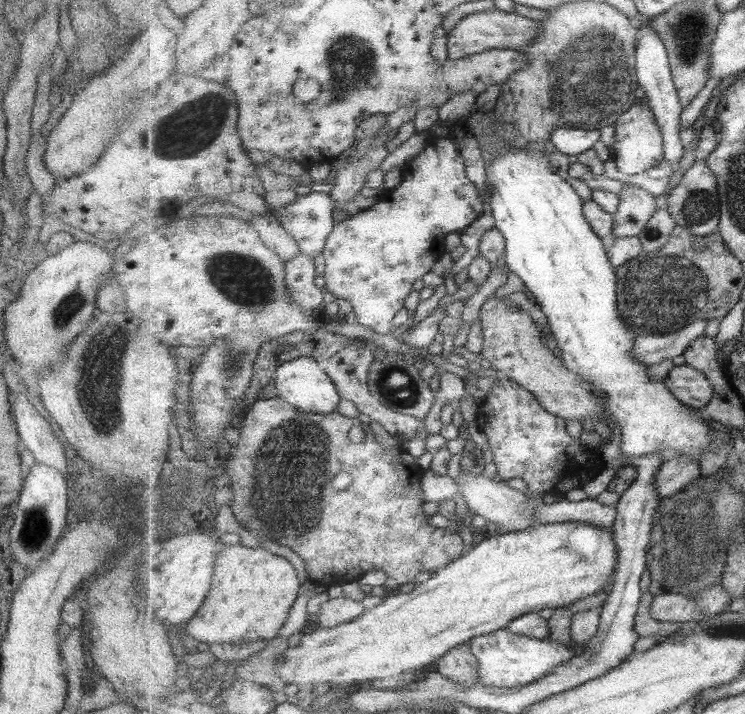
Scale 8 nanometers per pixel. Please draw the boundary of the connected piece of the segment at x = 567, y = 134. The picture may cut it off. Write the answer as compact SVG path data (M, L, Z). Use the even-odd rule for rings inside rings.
M558 128L556 132L552 132L551 141L560 154L578 157L594 149L600 138L602 138L602 132L596 130Z

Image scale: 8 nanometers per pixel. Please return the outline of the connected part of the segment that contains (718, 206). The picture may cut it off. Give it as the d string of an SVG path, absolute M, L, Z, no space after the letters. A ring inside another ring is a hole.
M698 159L683 177L682 182L670 191L668 198L669 211L674 215L677 224L691 230L697 237L710 236L719 232L722 218L722 198L716 173L708 167L708 160Z

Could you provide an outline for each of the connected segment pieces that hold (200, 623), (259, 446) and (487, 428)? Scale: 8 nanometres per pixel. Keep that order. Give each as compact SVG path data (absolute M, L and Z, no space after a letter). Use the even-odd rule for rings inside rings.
M225 545L219 554L217 576L204 607L190 620L190 628L200 628L186 636L194 636L194 642L233 644L236 647L249 642L272 641L288 623L296 602L301 598L303 583L296 566L286 557L259 548Z
M260 398L252 408L248 408L244 427L241 429L240 441L237 446L232 447L232 452L234 452L234 458L230 458L230 462L228 462L228 472L234 478L234 486L240 488L240 490L236 490L236 502L232 505L238 522L254 534L268 534L268 537L274 542L293 549L305 561L308 576L306 581L313 581L317 585L330 586L336 584L344 586L348 582L354 582L362 578L368 570L378 569L388 573L389 579L385 586L389 590L394 586L414 582L422 572L435 573L466 554L466 542L460 534L448 528L438 528L428 522L428 514L424 512L424 504L427 500L423 491L423 476L427 466L422 462L422 459L412 456L403 445L388 446L384 444L375 435L372 423L362 422L360 418L349 417L339 411L330 414L302 411L282 398L274 400L262 400ZM356 426L363 427L366 434L365 441L352 442L350 439L350 430L356 428ZM340 472L348 472L351 475L352 481L347 488L340 489L334 484L334 480L340 476Z
M501 375L500 380L495 382L487 396L486 405L480 408L478 423L489 439L494 463L498 467L498 478L507 482L514 477L521 477L528 484L531 494L552 492L556 488L563 493L583 488L595 476L597 469L608 467L604 461L603 448L613 441L613 437L607 442L602 441L597 448L588 448L580 439L570 436L565 418L550 412L542 402L538 401L533 392L526 390L519 382L505 375Z

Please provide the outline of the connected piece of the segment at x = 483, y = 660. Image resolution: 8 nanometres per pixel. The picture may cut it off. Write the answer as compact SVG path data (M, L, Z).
M509 629L473 640L474 654L480 660L482 683L498 688L518 688L546 678L554 668L566 664L576 654L580 654L581 650L578 647L575 645L571 647L573 650L560 643L552 643L548 639L538 640L518 635Z

